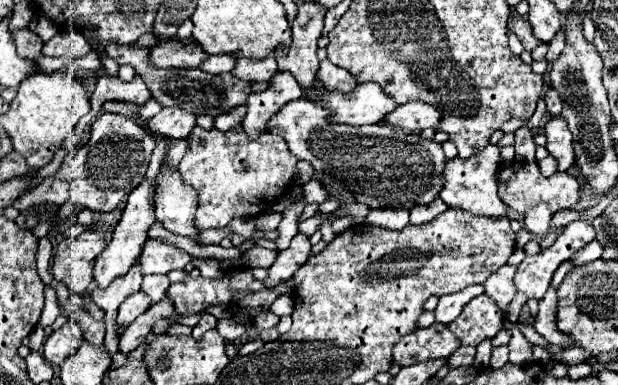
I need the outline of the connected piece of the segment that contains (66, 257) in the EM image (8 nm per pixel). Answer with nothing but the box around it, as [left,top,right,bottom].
[52,231,106,293]

